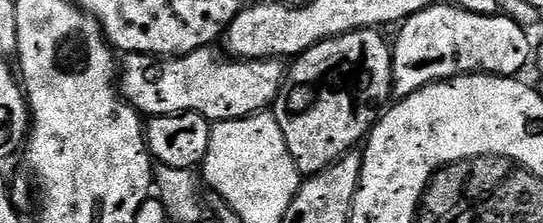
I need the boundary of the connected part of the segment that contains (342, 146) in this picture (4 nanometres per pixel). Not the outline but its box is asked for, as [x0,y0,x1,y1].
[274,29,393,178]

